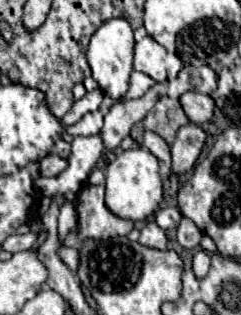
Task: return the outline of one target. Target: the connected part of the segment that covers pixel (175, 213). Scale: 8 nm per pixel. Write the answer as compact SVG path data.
M165 207L165 209L159 209L159 211L155 213L155 223L157 223L163 231L167 231L167 229L177 229L179 223L181 223L181 219L183 219L183 215L181 215L179 209L175 209L175 207Z

